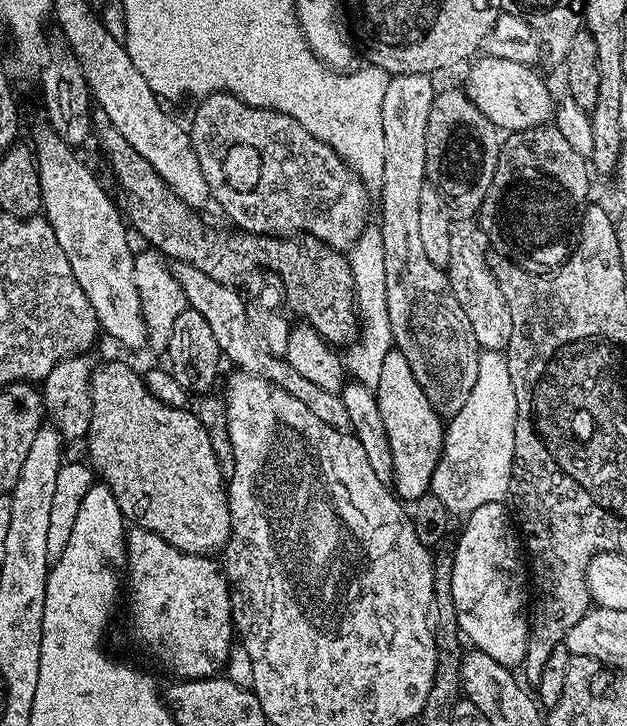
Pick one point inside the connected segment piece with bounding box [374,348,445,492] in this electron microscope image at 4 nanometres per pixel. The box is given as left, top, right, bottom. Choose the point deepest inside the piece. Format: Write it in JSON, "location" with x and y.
{"location":[409,417]}

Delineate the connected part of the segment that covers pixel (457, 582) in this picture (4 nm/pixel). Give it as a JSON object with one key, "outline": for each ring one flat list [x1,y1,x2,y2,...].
{"outline":[[503,503,486,504,466,516,464,533,456,544,456,553,450,556,452,593,458,626,467,643,469,640,473,649,485,652,494,662,515,669,523,665,528,649,530,620,524,617,524,603,528,588,530,592,530,576,525,561,519,560,522,548,513,517,504,507]]}

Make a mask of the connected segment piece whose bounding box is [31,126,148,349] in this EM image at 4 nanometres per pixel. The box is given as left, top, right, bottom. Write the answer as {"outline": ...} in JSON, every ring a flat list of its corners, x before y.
{"outline":[[41,126,32,136,34,157,38,178,42,182,42,212,48,225,54,230,54,238,58,238,58,246,62,246,62,254,66,254,66,262,70,262,70,270,74,270,74,278,78,286,86,294,90,306,100,323,103,335,113,336,124,348,144,348,148,343,146,324,142,318,142,306,138,298,138,290,134,286,134,247,128,241,130,228,118,207,117,201,108,197,108,192,96,181,96,176,75,156,73,145,62,142,54,129]]}

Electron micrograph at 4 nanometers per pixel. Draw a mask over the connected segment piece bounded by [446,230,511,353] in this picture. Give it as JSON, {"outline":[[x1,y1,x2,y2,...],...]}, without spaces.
{"outline":[[460,230,453,231,450,238,450,262,446,269,448,281,462,306,466,318,470,318,470,330,474,330,476,343,485,352,503,353,510,342,510,306,502,298,502,290,488,265,489,253,472,236,463,236]]}

